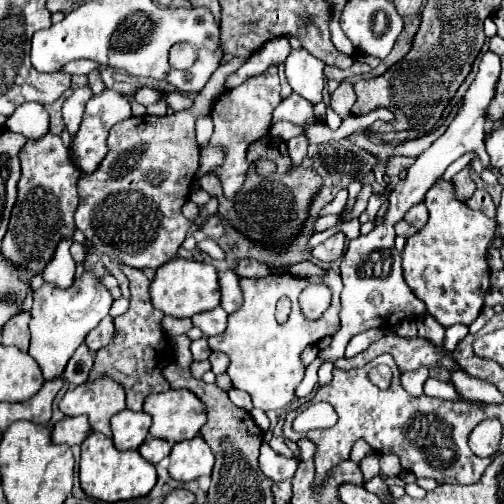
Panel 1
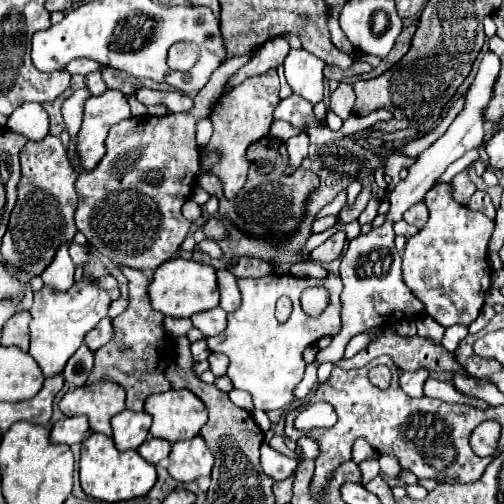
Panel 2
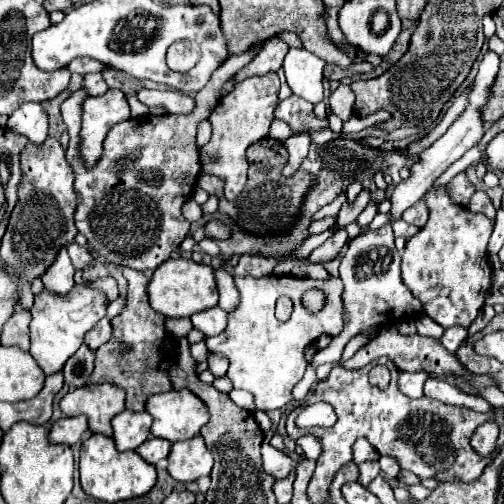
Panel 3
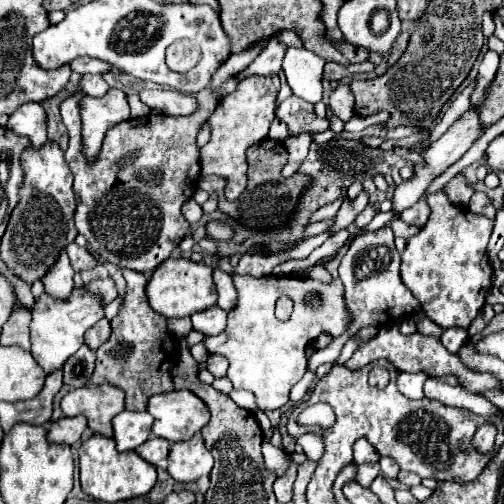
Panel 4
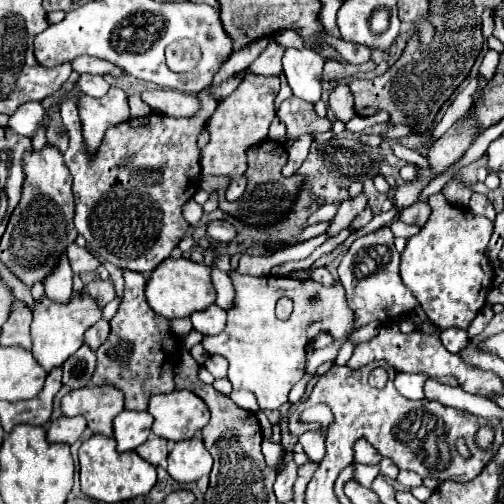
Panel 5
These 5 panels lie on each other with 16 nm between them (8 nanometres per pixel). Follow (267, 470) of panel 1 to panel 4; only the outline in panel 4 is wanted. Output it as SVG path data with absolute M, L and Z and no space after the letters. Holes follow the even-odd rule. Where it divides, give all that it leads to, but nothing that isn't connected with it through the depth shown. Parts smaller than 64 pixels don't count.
M262 442L262 456L264 456L264 462L266 462L266 466L276 474L276 476L280 476L280 472L288 466L288 462L286 462L286 454L282 452L282 448L280 446L274 446L272 442Z

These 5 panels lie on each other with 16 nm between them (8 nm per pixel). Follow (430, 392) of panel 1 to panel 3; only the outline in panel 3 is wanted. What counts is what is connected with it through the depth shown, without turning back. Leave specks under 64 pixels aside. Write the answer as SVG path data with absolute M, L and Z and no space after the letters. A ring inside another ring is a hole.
M428 378L426 384L424 384L424 396L428 398L436 398L444 404L452 404L452 406L464 406L464 408L472 408L476 412L490 412L490 410L496 410L488 400L480 398L480 396L474 396L474 394L468 394L464 390L460 390L458 386L452 386L444 380L438 380L438 378Z

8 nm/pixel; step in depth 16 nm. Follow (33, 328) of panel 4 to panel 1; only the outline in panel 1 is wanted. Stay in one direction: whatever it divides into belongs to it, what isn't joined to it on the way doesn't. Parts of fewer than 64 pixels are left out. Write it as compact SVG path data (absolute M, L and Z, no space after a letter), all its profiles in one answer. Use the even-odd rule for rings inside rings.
M84 272L80 280L68 290L58 290L50 284L44 284L40 290L34 292L34 306L30 310L30 356L40 366L44 378L54 378L64 372L66 362L76 352L76 348L84 342L84 336L96 328L96 324L108 316L112 306L112 298L108 290L100 284L100 280L92 272Z

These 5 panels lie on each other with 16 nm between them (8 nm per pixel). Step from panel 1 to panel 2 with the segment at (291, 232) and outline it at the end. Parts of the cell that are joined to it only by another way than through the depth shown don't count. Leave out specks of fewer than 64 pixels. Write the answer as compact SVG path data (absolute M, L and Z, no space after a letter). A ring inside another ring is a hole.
M264 136L262 140L256 142L248 148L248 162L250 162L250 170L248 170L248 180L244 190L236 196L236 200L228 202L224 198L222 192L222 180L218 180L218 176L208 176L202 174L198 178L198 186L204 188L208 194L216 194L220 200L220 214L228 216L240 230L264 238L264 236L284 236L290 234L298 222L304 216L304 202L308 198L308 194L318 186L318 176L312 172L304 172L304 170L296 170L292 176L284 176L284 168L288 164L288 154L286 154L286 146L282 140L272 138L272 136ZM258 162L270 162L272 164L272 172L264 174L260 172L260 168L256 166Z

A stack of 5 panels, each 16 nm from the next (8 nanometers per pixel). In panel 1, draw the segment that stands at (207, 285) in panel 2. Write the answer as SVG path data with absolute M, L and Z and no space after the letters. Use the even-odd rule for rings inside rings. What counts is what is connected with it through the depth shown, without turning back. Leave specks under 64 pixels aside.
M172 258L170 262L162 264L156 270L156 276L150 284L150 298L152 298L154 308L158 308L160 312L174 316L174 318L190 318L198 312L212 310L220 304L216 268L212 264L204 264L204 262Z

